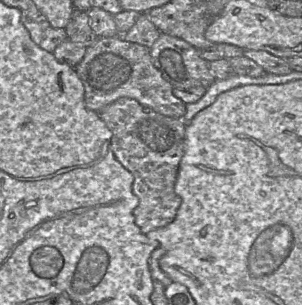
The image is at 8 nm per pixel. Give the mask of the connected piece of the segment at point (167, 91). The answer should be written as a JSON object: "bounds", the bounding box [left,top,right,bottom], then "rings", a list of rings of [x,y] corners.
{"bounds":[74,35,186,119],"rings":[[[122,35],[99,37],[97,41],[86,47],[83,59],[74,67],[84,86],[84,100],[88,109],[99,111],[121,97],[137,100],[155,112],[175,119],[183,119],[186,104],[173,94],[172,85],[166,81],[161,72],[154,66],[150,49],[144,45],[126,41]]]}

